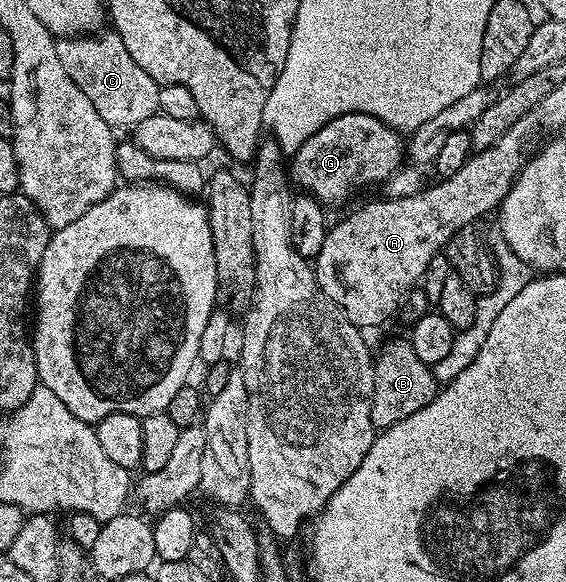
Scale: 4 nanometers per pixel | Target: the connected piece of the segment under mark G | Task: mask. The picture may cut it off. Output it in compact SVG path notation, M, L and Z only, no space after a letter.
M350 112L333 118L317 134L313 134L301 145L289 160L290 183L296 189L315 197L323 206L343 204L354 192L367 188L370 184L382 185L394 176L405 164L405 140L396 129L385 122L373 118L373 114Z

